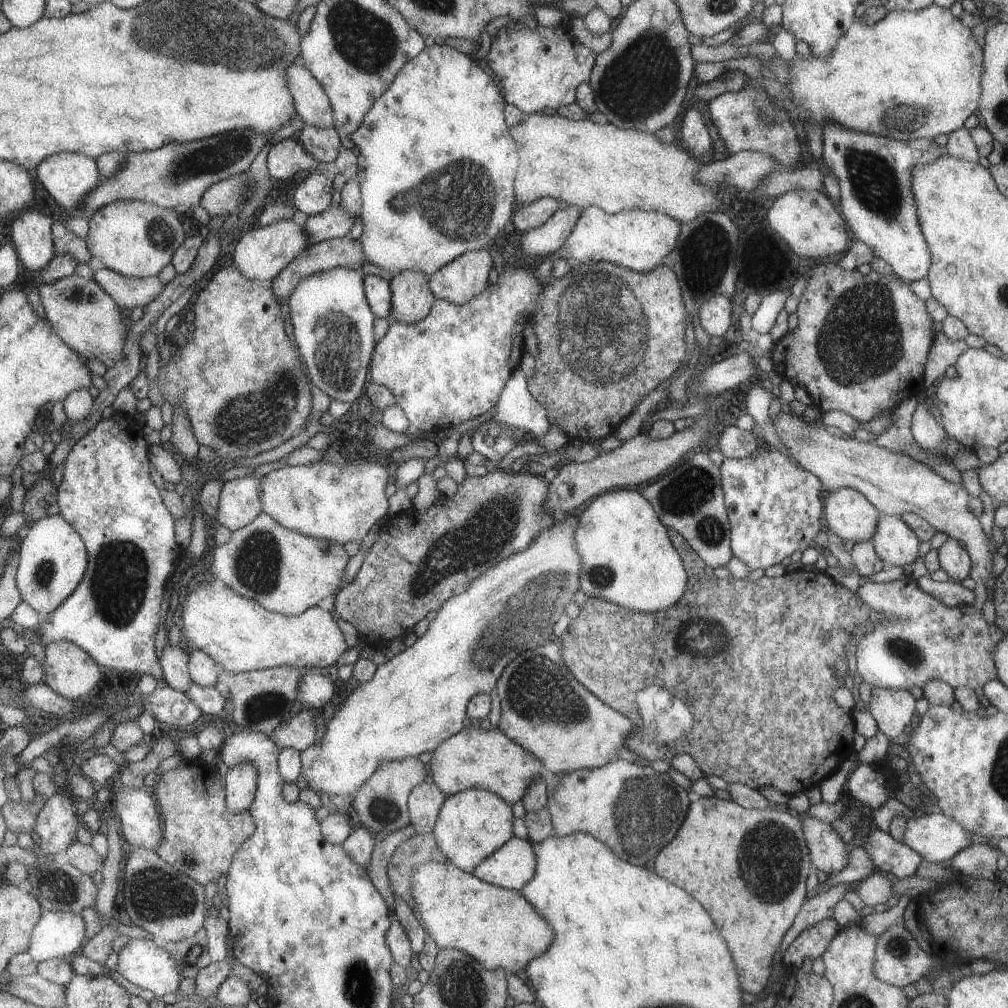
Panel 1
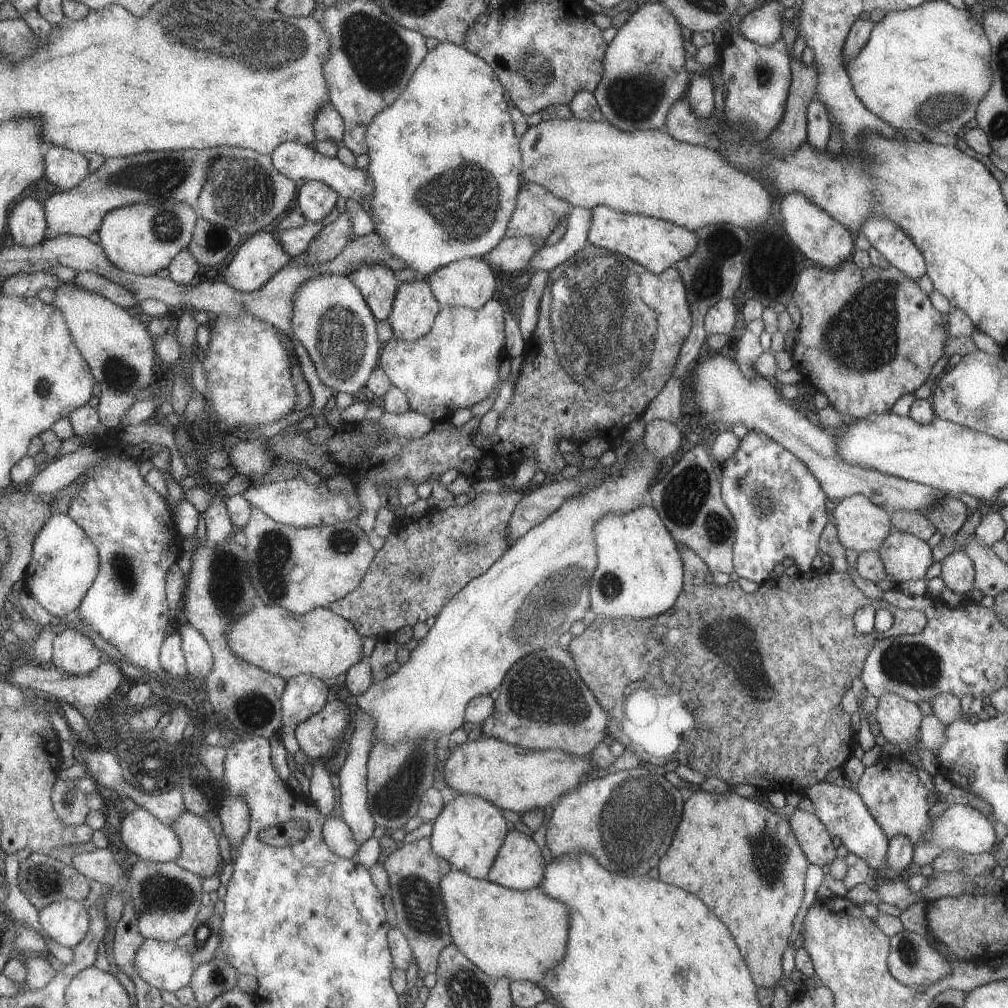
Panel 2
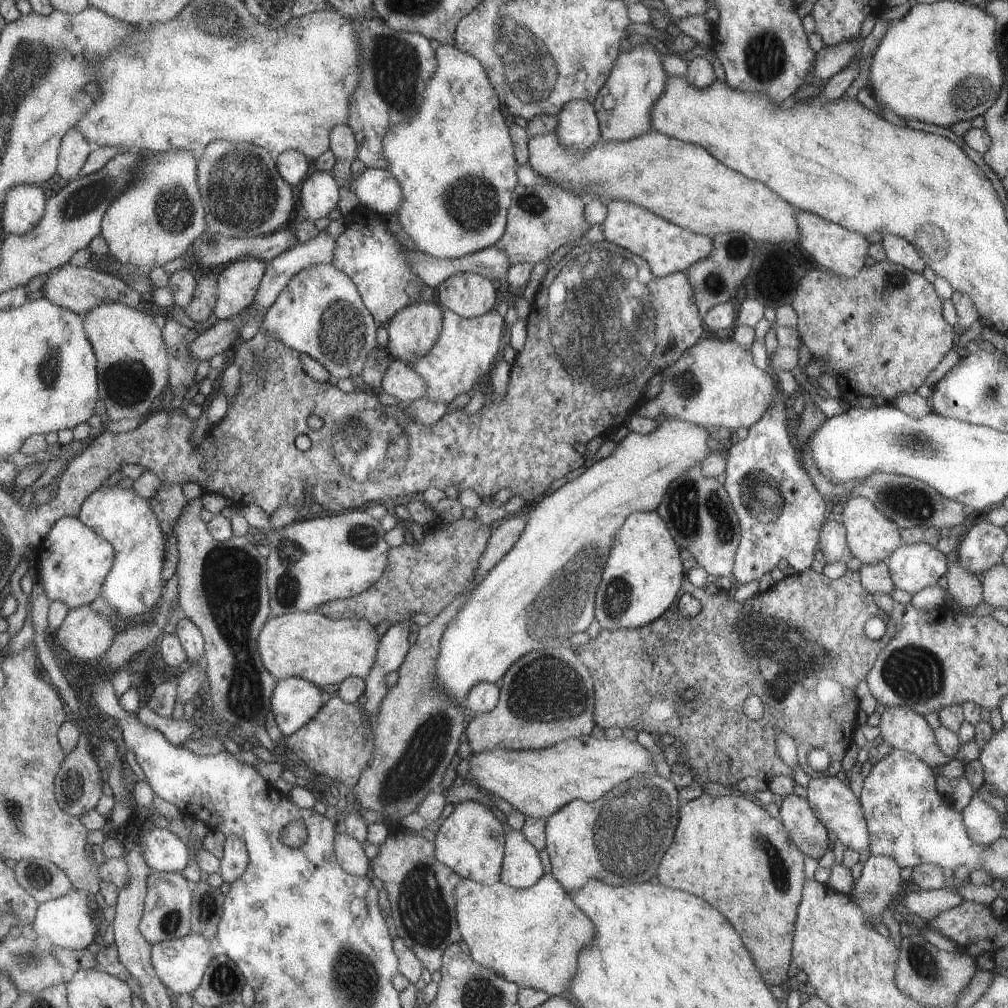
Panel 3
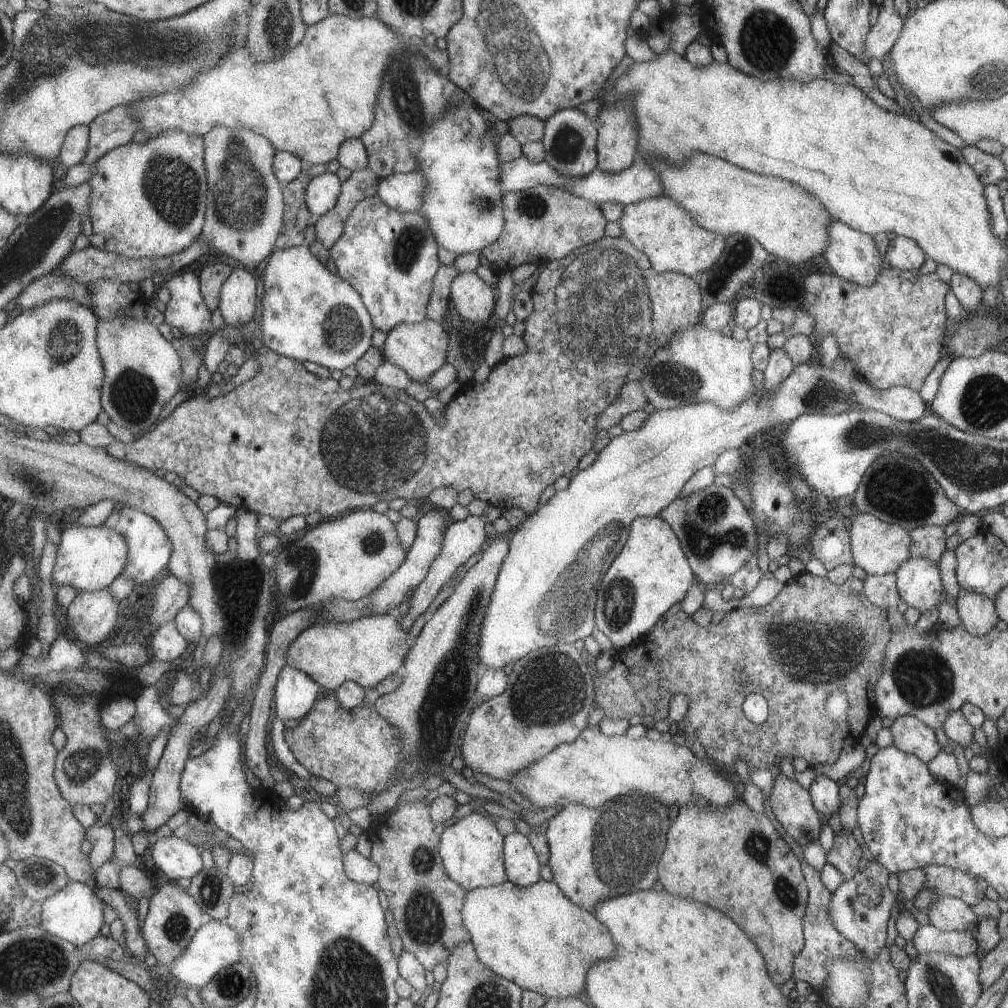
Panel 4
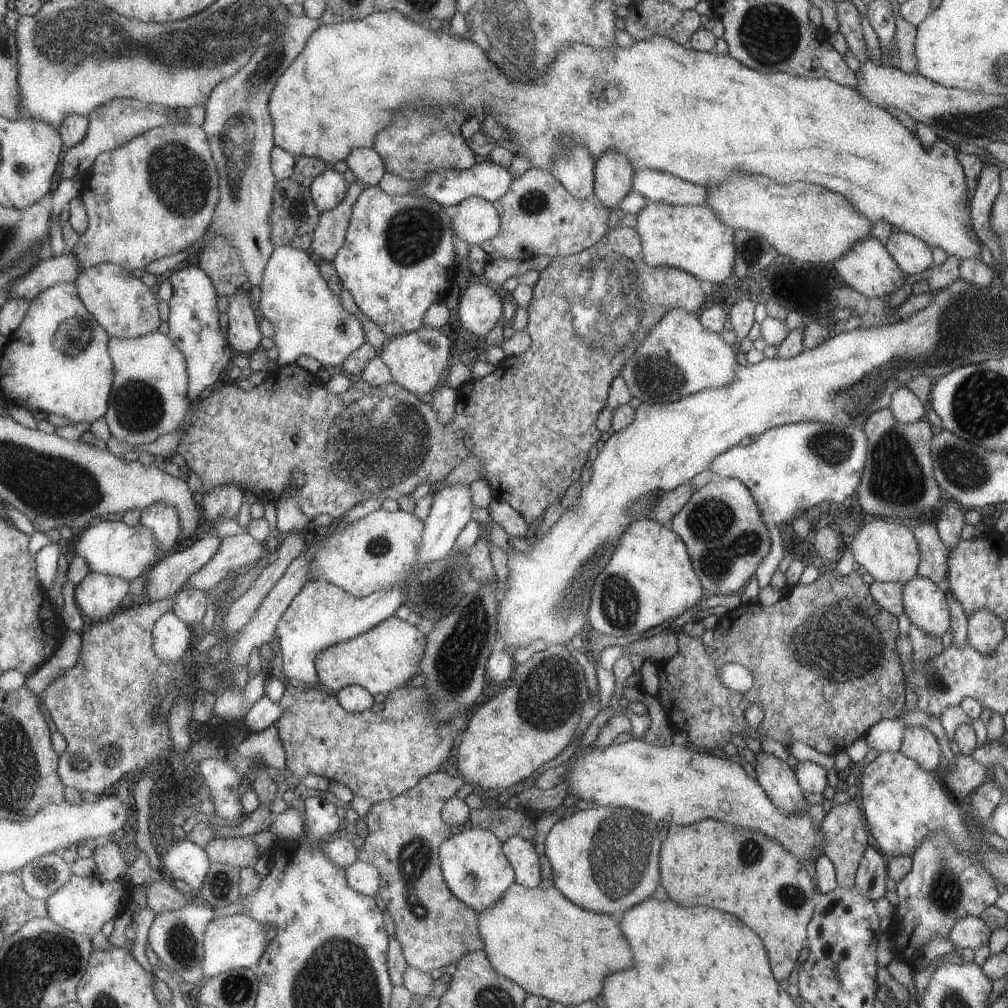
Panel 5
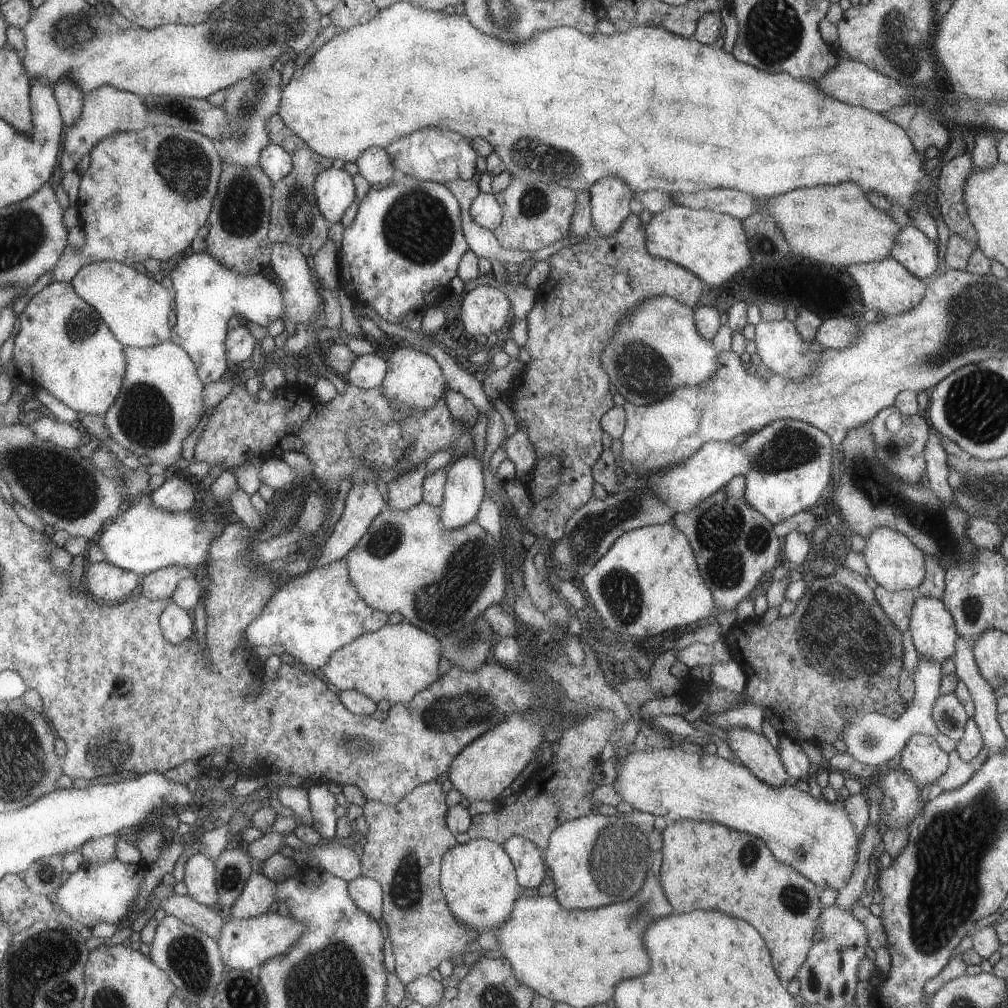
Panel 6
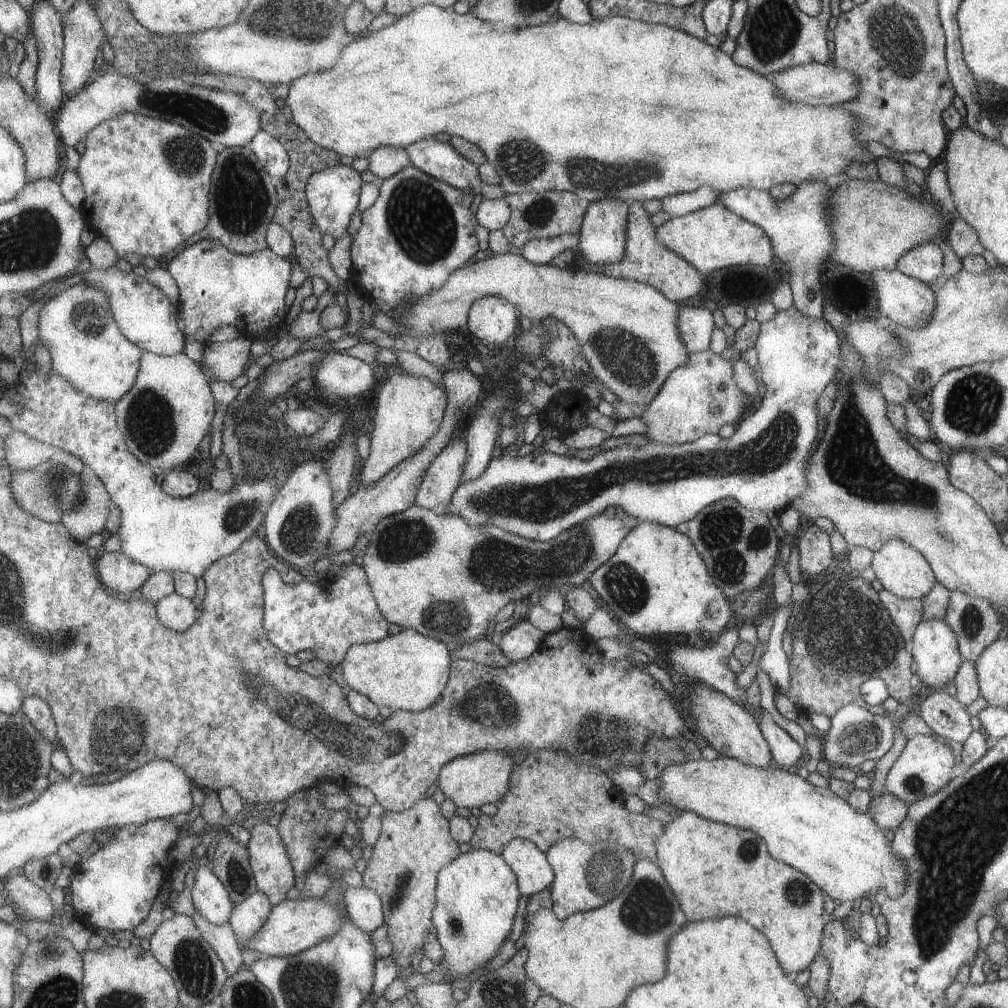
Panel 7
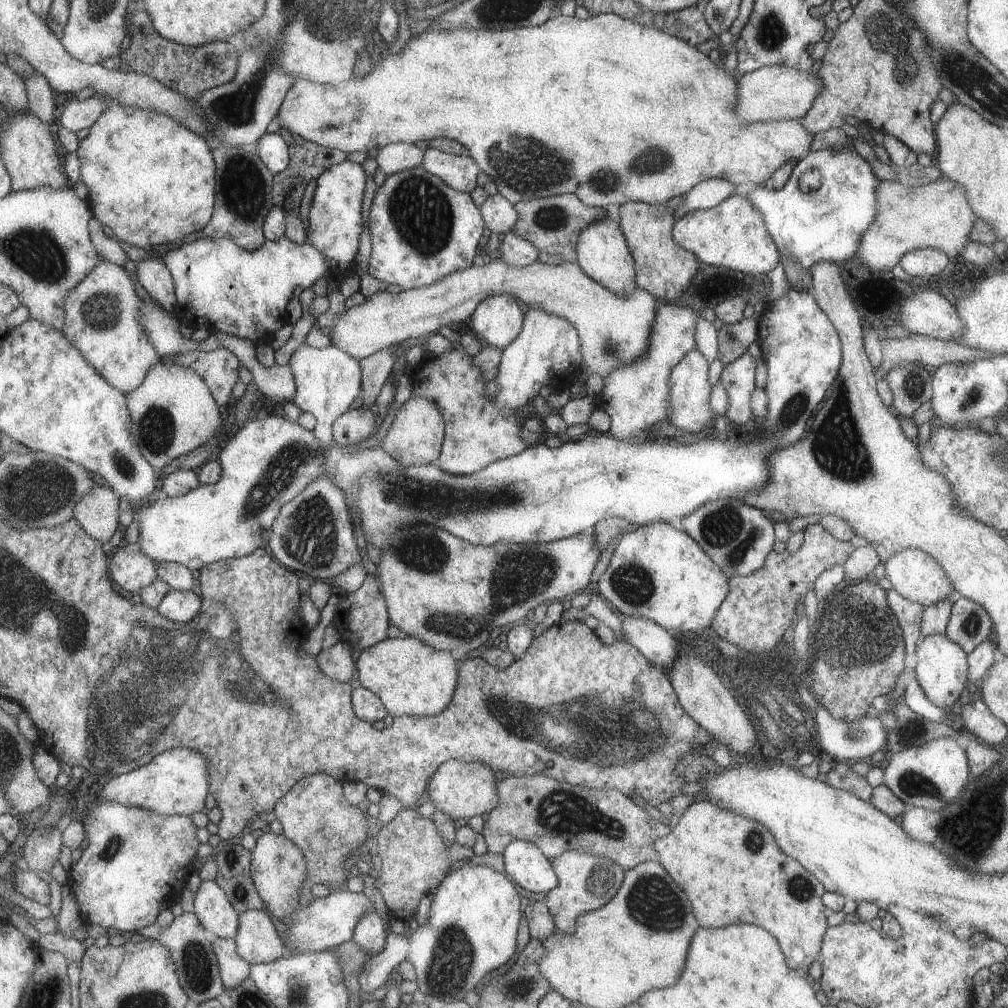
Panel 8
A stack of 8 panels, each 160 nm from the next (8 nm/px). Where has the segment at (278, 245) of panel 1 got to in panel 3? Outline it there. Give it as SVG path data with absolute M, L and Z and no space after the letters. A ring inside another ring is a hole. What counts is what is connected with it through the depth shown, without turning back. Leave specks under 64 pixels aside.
M253 257L231 261L216 277L212 320L228 319L250 306L267 264Z

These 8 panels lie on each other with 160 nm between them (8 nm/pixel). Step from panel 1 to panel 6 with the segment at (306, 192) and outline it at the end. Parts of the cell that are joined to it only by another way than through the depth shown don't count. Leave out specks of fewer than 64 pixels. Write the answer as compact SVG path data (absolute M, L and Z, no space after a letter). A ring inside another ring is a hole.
M333 167L322 170L314 180L314 195L322 217L331 224L339 223L354 201L351 175Z

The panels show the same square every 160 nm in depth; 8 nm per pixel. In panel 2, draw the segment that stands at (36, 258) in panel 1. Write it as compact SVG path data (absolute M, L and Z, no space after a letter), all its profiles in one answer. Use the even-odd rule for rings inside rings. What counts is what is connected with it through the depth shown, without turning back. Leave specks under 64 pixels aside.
M27 197L10 212L8 228L15 243L34 247L46 240L48 231L47 205Z

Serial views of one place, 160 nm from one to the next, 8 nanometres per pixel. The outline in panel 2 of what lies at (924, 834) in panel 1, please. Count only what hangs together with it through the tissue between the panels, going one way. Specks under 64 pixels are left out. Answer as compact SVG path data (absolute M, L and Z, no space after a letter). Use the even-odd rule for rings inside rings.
M949 805L941 816L933 819L930 832L922 836L922 842L912 848L912 868L919 867L925 870L932 860L941 852L951 849L961 854L976 855L991 850L995 842L995 832L987 818L969 805Z

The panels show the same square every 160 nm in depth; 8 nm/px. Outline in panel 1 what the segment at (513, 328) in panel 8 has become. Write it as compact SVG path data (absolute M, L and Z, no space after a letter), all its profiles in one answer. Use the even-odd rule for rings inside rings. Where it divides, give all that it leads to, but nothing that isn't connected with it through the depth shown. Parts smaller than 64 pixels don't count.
M487 250L469 251L432 272L428 287L435 299L462 305L484 290L489 270L491 256Z

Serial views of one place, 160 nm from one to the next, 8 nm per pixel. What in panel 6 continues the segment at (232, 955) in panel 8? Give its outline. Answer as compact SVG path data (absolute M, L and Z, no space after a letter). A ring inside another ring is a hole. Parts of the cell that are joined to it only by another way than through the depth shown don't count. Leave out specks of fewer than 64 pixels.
M171 895L163 900L161 908L167 914L183 919L187 924L196 926L201 932L207 934L215 942L218 939L220 928L225 919L219 911L199 904L191 895Z

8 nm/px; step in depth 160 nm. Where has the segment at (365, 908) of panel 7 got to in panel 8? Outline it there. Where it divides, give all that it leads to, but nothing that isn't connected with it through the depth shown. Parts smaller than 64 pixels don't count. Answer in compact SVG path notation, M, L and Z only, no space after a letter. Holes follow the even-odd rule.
M369 912L356 925L352 941L367 955L377 955L385 944L385 926L381 924L378 914Z

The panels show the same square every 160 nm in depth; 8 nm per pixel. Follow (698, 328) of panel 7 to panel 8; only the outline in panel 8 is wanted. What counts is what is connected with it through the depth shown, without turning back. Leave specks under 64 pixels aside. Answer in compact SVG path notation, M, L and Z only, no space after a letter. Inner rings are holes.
M658 302L658 311L654 321L654 329L650 341L649 352L641 360L631 364L623 364L603 380L603 388L593 399L594 408L607 413L609 417L608 434L618 440L643 441L650 439L647 432L655 426L655 422L668 419L669 396L671 390L668 379L673 367L695 347L695 324L699 313L691 308L675 306L671 303Z

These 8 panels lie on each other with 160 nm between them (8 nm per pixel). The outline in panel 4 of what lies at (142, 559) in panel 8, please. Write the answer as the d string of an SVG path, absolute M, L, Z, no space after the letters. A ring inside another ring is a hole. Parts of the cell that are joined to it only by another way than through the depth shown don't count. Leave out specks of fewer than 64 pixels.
M109 587L95 591L78 591L65 610L67 622L82 645L95 646L113 638L119 620L119 602Z

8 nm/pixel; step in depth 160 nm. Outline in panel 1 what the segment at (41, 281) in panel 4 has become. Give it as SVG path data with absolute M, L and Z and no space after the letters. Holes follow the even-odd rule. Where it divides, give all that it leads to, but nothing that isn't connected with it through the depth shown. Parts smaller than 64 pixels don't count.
M97 269L94 279L109 293L121 308L144 308L153 302L165 288L157 276L149 278L133 278L120 272L108 269Z

